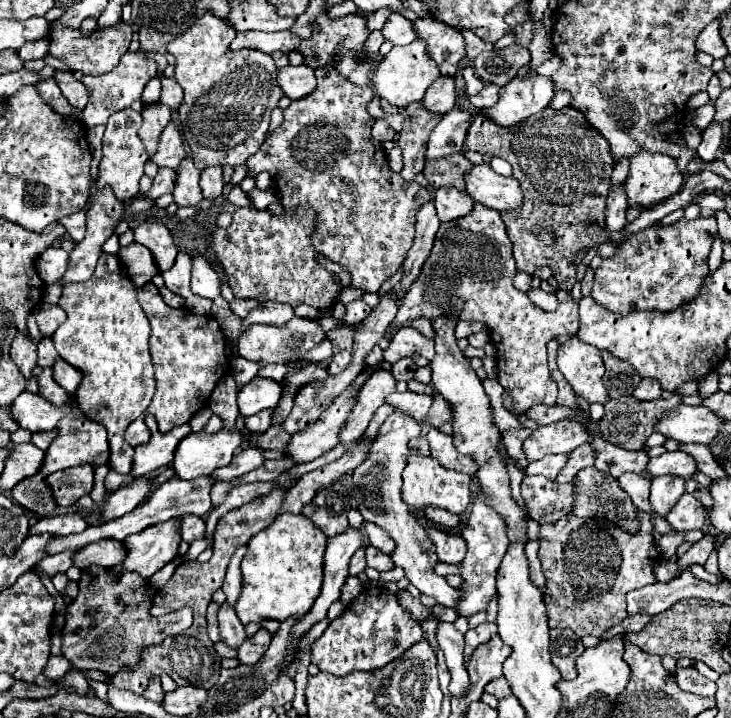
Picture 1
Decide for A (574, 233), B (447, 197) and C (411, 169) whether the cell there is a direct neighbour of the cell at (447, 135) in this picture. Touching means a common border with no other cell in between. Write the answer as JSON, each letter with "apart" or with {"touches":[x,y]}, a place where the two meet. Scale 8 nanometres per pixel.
{"A":{"touches":[467,131]},"B":"apart","C":{"touches":[428,137]}}

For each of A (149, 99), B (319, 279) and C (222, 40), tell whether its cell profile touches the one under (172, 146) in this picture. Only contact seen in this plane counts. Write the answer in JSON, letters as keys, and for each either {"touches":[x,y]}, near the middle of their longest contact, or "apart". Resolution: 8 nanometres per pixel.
{"A":"apart","B":"apart","C":{"touches":[183,141]}}

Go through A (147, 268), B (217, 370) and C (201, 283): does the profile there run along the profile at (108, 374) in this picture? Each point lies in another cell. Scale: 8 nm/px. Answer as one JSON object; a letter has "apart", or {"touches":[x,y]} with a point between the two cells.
{"A":{"touches":[126,270]},"B":{"touches":[152,367]},"C":"apart"}

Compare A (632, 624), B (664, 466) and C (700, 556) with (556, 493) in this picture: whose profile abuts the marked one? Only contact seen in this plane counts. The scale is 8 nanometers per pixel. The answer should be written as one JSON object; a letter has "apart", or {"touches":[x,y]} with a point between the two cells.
{"A":"apart","B":"apart","C":"apart"}

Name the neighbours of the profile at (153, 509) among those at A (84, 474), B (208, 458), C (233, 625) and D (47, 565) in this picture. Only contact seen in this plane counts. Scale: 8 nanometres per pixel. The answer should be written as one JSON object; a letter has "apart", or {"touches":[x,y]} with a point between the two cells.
{"A":"apart","B":{"touches":[192,479]},"C":"apart","D":{"touches":[63,551]}}

